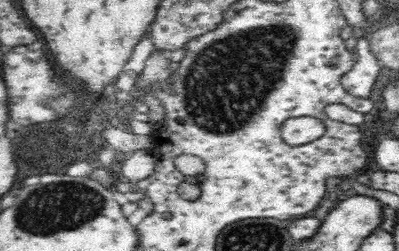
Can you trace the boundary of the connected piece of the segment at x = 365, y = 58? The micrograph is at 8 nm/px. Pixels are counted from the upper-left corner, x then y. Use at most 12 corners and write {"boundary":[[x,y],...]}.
{"boundary":[[358,38],[356,63],[342,75],[348,95],[369,99],[382,65],[368,38]]}

